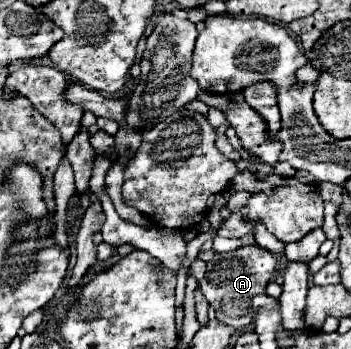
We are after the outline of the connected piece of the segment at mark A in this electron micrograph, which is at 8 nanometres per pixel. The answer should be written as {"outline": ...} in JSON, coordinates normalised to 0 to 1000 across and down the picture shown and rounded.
{"outline":[[[695,705],[667,722],[615,728],[593,751],[593,779],[570,802],[570,831],[610,883],[621,917],[655,928],[667,946],[684,946],[724,923],[724,900],[735,883],[769,888],[795,880],[795,860],[758,848],[758,814],[769,808],[781,774],[786,774],[786,734],[775,722],[741,705]]]}

